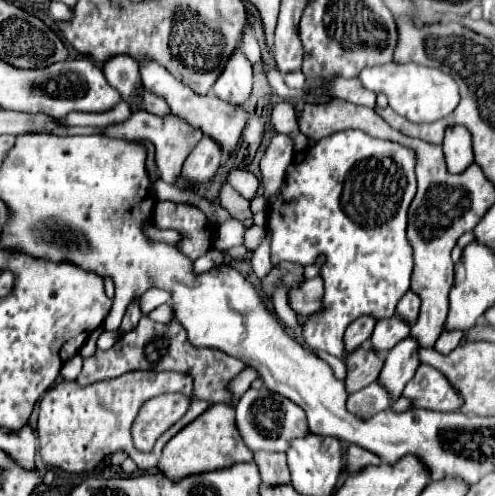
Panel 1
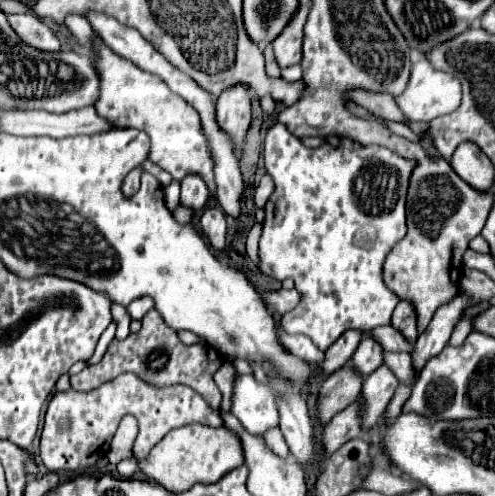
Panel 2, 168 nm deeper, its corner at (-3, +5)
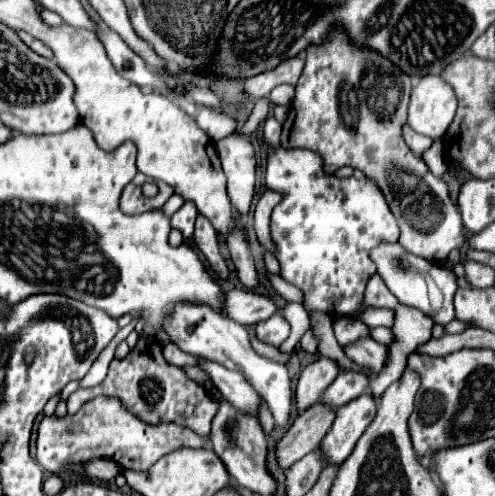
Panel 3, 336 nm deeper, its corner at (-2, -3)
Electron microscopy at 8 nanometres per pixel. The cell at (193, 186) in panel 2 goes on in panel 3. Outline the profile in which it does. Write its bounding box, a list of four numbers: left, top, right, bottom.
[171,202,197,242]

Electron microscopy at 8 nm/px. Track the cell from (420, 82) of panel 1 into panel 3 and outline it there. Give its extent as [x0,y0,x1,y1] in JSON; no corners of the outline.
[409,76,455,140]

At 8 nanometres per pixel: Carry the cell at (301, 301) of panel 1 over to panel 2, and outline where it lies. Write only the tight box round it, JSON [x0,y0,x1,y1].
[262,288,300,314]

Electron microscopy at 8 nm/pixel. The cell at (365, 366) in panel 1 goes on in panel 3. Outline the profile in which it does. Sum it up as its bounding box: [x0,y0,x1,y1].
[275,404,335,470]

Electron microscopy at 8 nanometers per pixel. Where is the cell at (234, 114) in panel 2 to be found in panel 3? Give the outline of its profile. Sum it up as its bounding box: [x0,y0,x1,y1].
[217,132,255,216]

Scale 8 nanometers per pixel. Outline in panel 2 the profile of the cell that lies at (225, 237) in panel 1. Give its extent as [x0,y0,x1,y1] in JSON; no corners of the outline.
[258,122,416,350]

